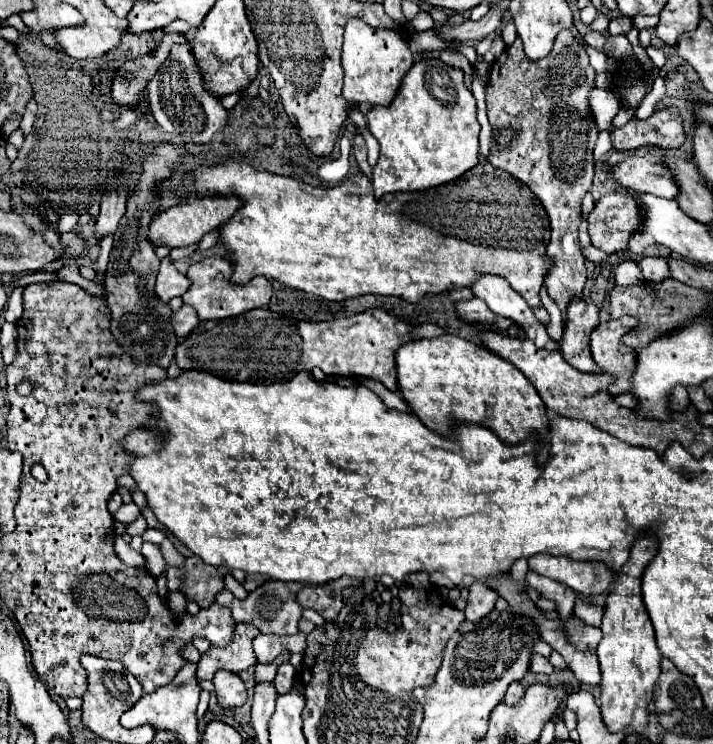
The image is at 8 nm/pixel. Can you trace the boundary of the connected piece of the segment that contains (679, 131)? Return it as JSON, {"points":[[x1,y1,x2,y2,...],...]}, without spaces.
{"points":[[671,107,653,113,645,121,633,117,627,125,615,129,611,139,613,147,625,151,637,149,641,145,659,145,665,149,675,149,685,143,685,131,679,111]]}

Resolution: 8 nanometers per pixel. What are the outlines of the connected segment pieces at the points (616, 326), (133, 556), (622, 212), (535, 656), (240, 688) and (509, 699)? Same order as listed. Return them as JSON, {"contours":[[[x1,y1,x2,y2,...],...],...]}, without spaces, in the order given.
{"contours":[[[635,317,611,319,599,323,591,333,591,355,603,373,609,373,617,381,617,395,629,391,629,379,635,371,635,351,625,347,619,339,631,327,637,325]],[[115,536,114,550,123,563,127,563,127,565,131,565,131,567,145,567,143,555,131,549,129,544,122,539,122,536]],[[629,193,603,195,587,215,593,247,605,253,627,249,631,233,639,231,637,201]],[[531,653,529,671,531,671,531,673,543,673,543,675,551,675,551,673,553,673,553,665,549,663,549,659,547,659,547,657,543,657,543,655,539,655,539,653]],[[219,669,213,677,213,685,215,685,217,703,223,707,241,707,247,701,243,681,239,679,239,675,231,671]],[[517,681,511,683,509,689,507,689,507,695,505,695,505,703,507,705,515,705,515,701,521,701,523,693,525,693,525,687,521,683,517,683]]]}

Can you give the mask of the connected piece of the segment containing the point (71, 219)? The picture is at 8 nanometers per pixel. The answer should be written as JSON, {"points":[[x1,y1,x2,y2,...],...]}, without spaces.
{"points":[[76,213,64,214,59,218,57,228,60,232,73,231,78,222,79,215]]}

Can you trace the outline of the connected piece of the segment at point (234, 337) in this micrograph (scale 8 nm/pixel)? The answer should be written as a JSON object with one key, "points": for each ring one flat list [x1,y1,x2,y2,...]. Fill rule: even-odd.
{"points":[[253,309,239,317,199,323,177,345,175,361,183,371,195,369,227,381,265,385,287,381,299,371,319,367,325,375,369,377,381,381,389,391,395,391,398,389,395,349,411,341,409,331,411,325,393,319,381,309,321,323,289,319,271,309]]}

